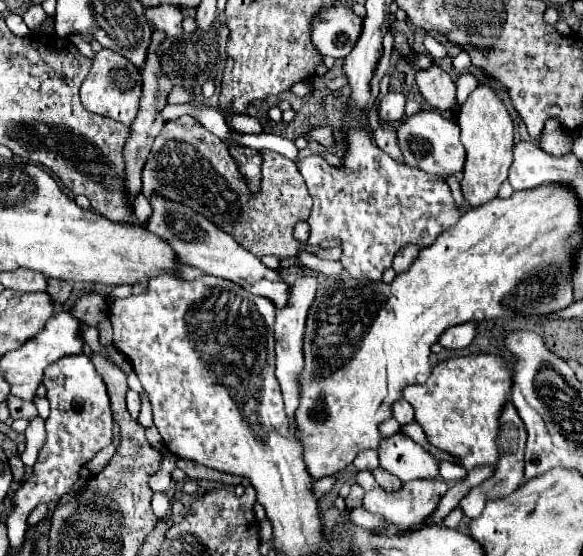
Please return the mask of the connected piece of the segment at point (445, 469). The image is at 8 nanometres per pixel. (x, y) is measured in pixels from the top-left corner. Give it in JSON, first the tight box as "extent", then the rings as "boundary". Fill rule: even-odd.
{"extent":[440,461,468,483],"boundary":[[[442,461],[442,463],[440,463],[440,477],[442,477],[444,481],[448,481],[448,483],[456,483],[456,481],[464,479],[466,473],[468,473],[468,471],[464,471],[464,467],[460,467],[460,465],[456,465],[456,463],[448,463],[448,461]]]}

